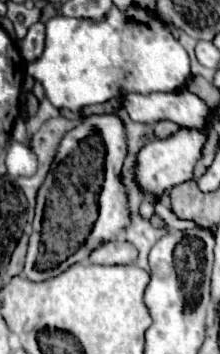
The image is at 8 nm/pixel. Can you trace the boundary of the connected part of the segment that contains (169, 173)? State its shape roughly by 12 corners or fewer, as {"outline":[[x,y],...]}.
{"outline":[[181,128],[145,144],[135,162],[135,182],[155,196],[155,212],[168,228],[193,222],[163,208],[161,194],[193,178],[203,130]]}

